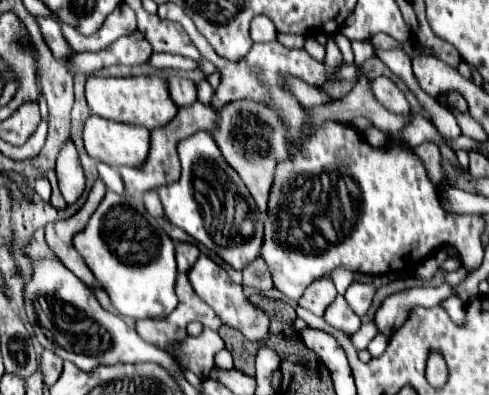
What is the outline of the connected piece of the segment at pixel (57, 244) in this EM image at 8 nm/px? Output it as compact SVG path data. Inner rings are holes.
M97 180L97 182L93 184L89 196L87 196L87 202L83 204L83 208L81 208L75 216L71 216L71 218L67 218L67 220L57 220L57 222L53 222L53 224L47 224L47 228L45 228L45 242L47 242L47 246L51 248L51 252L53 252L75 276L79 276L85 286L95 288L95 290L105 290L105 288L95 280L93 272L87 268L87 264L83 262L83 258L79 256L79 252L73 248L73 236L87 226L91 214L95 212L95 208L97 208L99 202L103 200L103 196L105 196L105 186L103 186L101 180Z

